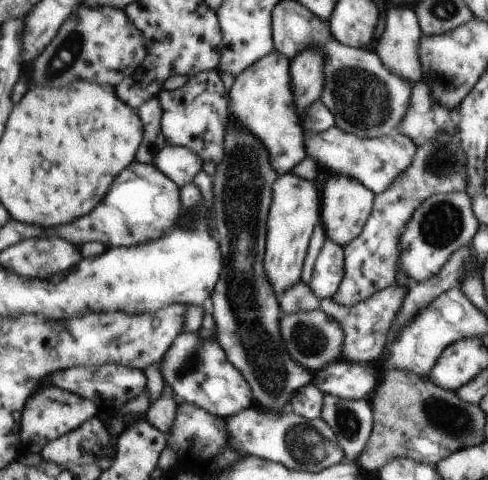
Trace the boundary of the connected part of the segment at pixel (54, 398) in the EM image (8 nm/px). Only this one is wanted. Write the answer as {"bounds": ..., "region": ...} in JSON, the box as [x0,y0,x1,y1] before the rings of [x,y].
{"bounds":[20,387,99,453],"region":[[[44,387],[40,391],[36,391],[28,401],[26,407],[22,411],[22,427],[20,427],[20,439],[22,439],[22,447],[28,453],[40,453],[42,447],[48,441],[59,439],[62,435],[77,429],[92,417],[99,415],[99,410],[94,406],[92,401],[78,397],[70,391],[62,391],[56,387]]]}

